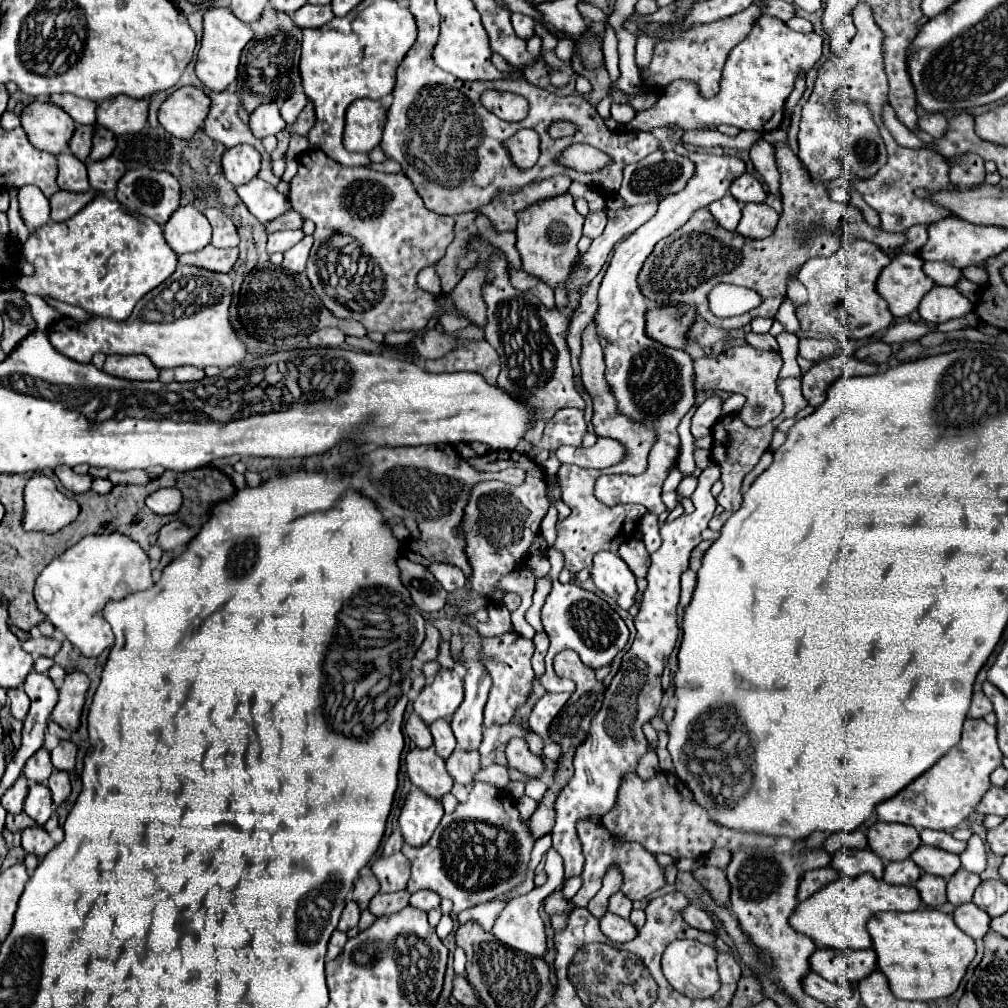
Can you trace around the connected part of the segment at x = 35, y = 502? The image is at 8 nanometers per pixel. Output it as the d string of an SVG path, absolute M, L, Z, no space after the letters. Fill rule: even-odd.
M34 475L24 489L24 529L56 533L78 517L78 503L62 495L54 481Z

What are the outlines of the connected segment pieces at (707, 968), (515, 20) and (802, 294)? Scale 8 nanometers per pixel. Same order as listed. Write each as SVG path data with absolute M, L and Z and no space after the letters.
M674 941L662 957L662 971L666 981L682 995L690 999L706 999L712 997L720 989L720 977L716 971L716 949L704 945L700 941Z
M512 13L510 21L512 21L512 27L514 27L514 31L516 31L518 37L530 39L530 37L534 35L534 25L536 25L536 21L534 21L532 17L522 15L522 13Z
M792 279L790 281L790 285L788 285L788 295L786 295L790 301L792 301L792 305L798 309L798 307L802 307L806 301L808 301L808 293L806 293L806 287L798 281L798 279Z

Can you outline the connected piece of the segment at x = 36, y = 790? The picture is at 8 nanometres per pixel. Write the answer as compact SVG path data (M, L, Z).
M44 783L30 785L30 791L28 791L26 801L24 801L24 811L38 825L44 825L50 819L50 815L52 815L52 797L50 797L48 785L44 785Z

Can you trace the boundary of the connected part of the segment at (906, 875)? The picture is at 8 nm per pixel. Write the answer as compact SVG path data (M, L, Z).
M912 859L886 863L884 881L888 881L890 885L916 885L918 879L920 879L920 869Z

